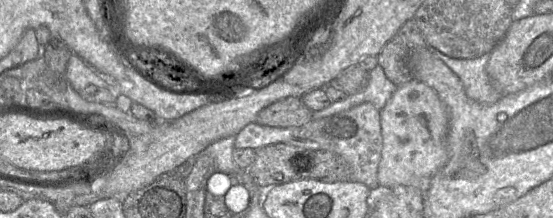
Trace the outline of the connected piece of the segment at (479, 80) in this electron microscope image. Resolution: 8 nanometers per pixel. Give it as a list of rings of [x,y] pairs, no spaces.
[[[429,47],[429,50],[460,78],[465,93],[470,99],[493,104],[503,96],[492,84],[486,71],[491,53],[473,59],[456,59],[433,47]]]

